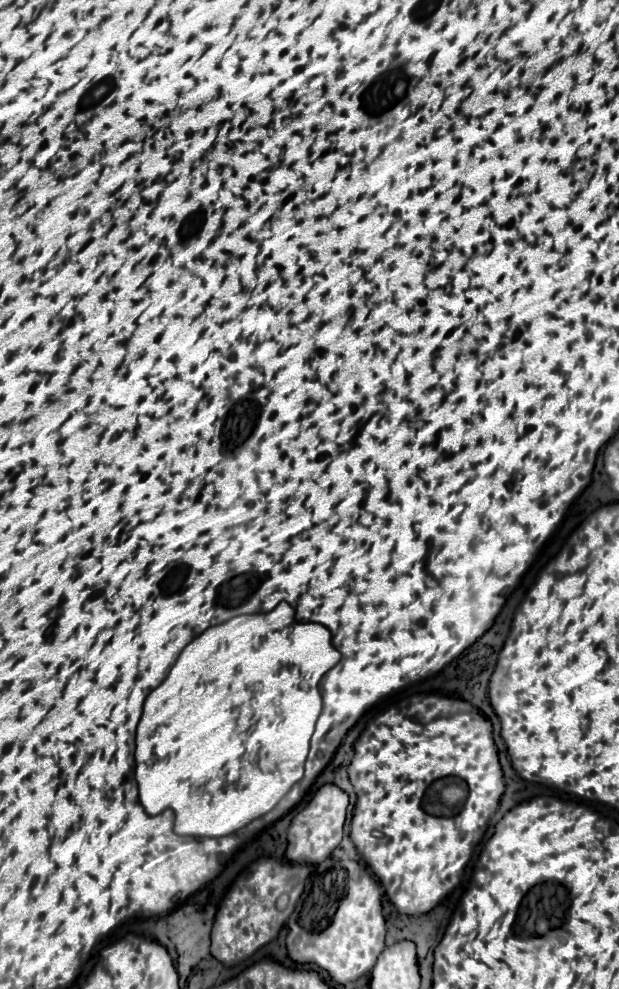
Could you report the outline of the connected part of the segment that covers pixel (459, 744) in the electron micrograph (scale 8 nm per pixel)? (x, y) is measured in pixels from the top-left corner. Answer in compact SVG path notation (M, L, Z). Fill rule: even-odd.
M416 694L406 700L400 700L398 704L390 706L373 719L366 730L360 734L360 738L354 744L354 758L348 766L348 776L350 782L356 790L356 806L352 812L352 822L350 822L350 840L356 846L358 854L366 860L366 864L372 868L372 872L378 876L380 884L388 894L389 901L396 906L400 914L426 914L430 912L436 904L440 904L458 886L464 866L468 864L472 856L472 848L482 840L484 832L488 827L490 816L498 808L498 800L505 791L505 784L502 782L502 769L498 762L498 752L492 740L492 724L488 718L484 718L470 702L460 700L460 698L448 698L448 696L438 696L438 694Z

